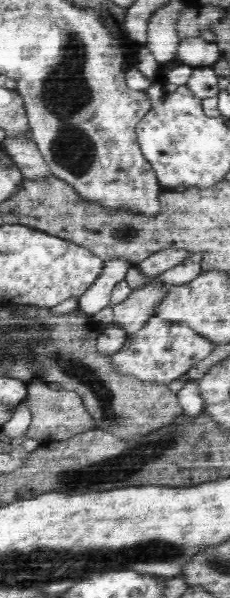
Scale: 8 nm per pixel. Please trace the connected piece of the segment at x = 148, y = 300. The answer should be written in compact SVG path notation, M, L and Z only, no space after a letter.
M153 283L138 288L130 293L130 297L120 304L112 305L114 324L122 327L128 334L136 334L144 324L158 313L166 292L164 283Z

